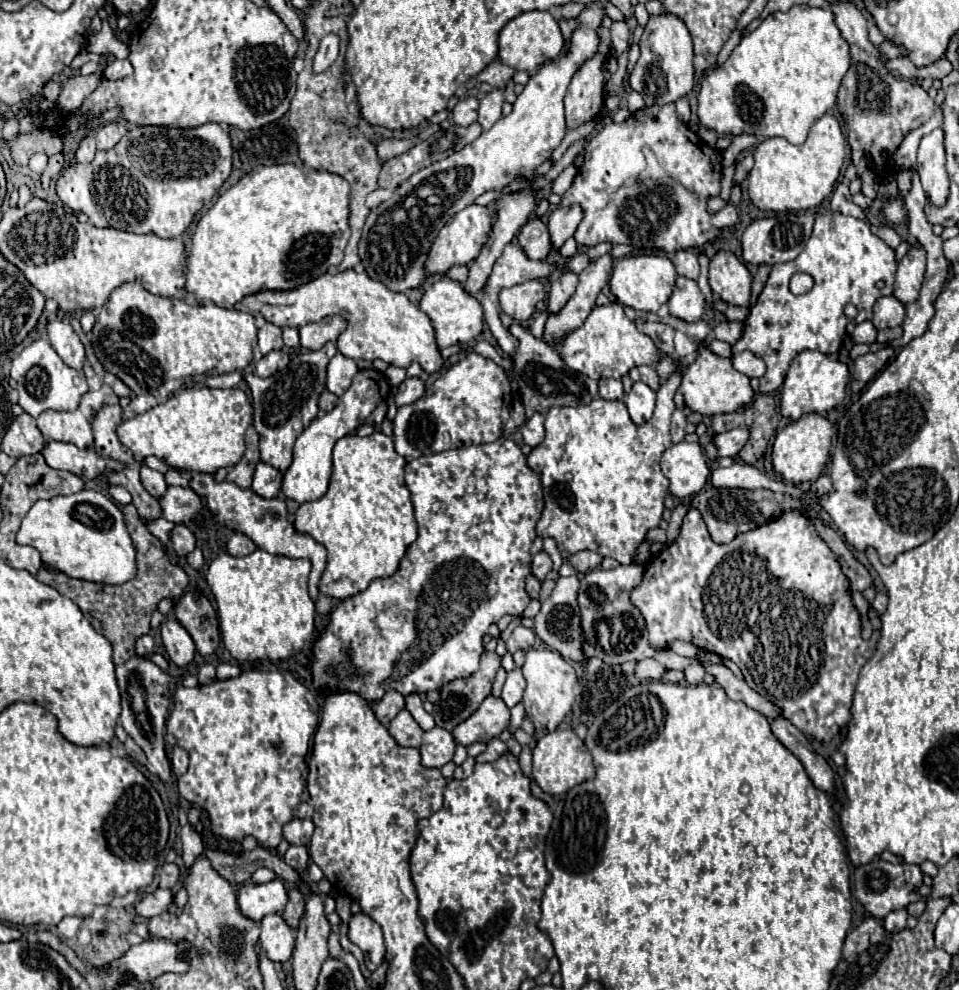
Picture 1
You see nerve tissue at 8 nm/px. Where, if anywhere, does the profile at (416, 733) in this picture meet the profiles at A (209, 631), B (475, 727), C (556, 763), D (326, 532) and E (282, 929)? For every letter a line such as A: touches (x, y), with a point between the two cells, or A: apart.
A: apart
B: apart
C: apart
D: apart
E: apart

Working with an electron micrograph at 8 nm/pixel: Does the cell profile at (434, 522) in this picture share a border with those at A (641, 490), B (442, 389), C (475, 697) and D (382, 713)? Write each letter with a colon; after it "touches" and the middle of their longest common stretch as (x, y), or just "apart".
A: touches (542, 493)
B: touches (455, 447)
C: touches (466, 677)
D: touches (387, 692)

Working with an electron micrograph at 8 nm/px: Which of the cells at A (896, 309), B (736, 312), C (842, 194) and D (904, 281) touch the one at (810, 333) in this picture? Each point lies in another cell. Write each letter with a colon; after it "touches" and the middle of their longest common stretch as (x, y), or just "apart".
A: touches (876, 301)
B: touches (747, 316)
C: touches (849, 215)
D: touches (894, 278)

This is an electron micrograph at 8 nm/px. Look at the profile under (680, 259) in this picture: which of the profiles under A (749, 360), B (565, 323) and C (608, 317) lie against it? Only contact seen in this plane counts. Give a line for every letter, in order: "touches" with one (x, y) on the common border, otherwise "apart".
A: apart
B: apart
C: apart

